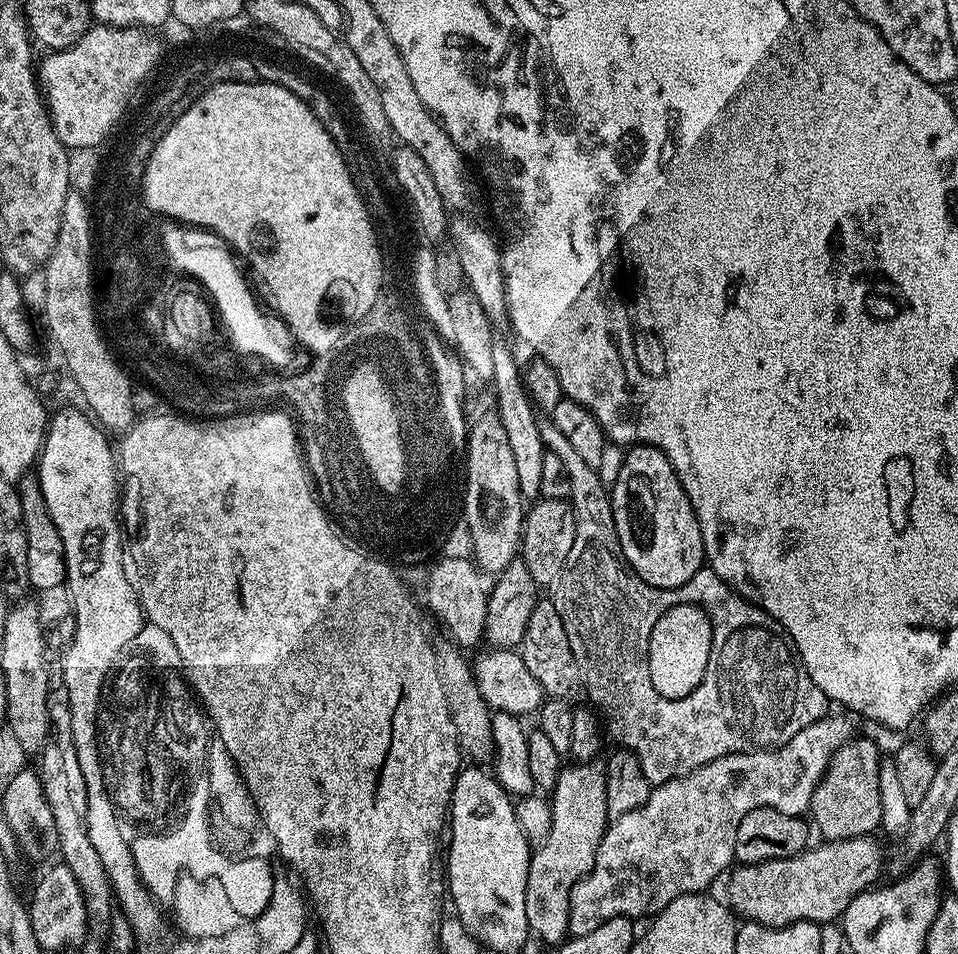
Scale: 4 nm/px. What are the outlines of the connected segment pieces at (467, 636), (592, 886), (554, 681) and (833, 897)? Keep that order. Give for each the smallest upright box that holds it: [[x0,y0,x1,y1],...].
[[428,556,489,650],[569,716,853,936],[518,599,585,702],[727,834,886,928]]

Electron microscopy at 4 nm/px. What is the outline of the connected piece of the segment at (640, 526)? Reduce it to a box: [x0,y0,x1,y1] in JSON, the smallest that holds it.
[610,444,705,588]

